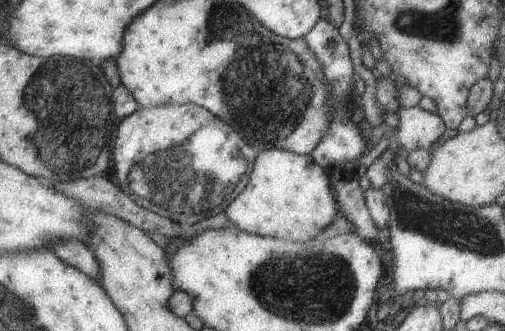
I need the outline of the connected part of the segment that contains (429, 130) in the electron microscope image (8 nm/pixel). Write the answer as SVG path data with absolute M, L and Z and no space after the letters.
M418 105L410 108L400 107L396 139L402 153L418 149L429 149L446 129L445 122L437 113L429 113Z

